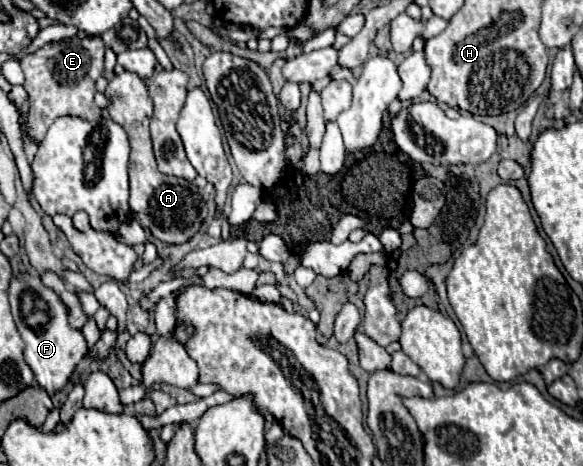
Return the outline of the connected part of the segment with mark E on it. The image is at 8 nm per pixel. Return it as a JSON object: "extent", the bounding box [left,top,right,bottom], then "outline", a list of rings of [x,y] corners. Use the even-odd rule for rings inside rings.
{"extent":[21,36,103,142],"outline":[[[75,36],[69,40],[59,40],[45,44],[33,54],[21,60],[25,72],[25,88],[29,92],[29,128],[35,142],[41,142],[47,128],[59,116],[79,116],[83,120],[95,122],[101,118],[101,108],[93,102],[95,80],[103,74],[103,40],[89,36]]]}

